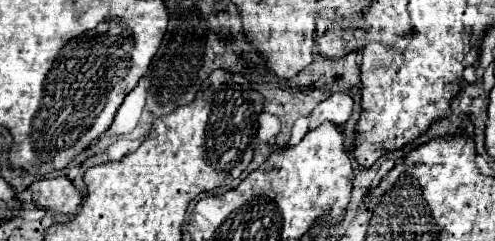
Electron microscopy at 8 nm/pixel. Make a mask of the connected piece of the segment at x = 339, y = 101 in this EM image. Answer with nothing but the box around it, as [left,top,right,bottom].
[308,93,352,129]

